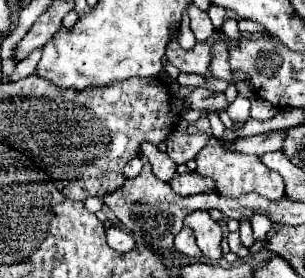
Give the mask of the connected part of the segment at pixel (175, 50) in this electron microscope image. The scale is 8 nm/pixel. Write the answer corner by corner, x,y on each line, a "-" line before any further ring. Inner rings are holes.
214,29
206,41
196,41
192,49
182,49
176,39
172,39
166,47
166,57
172,65
176,65
180,71
186,73
198,73
206,79
212,79
210,63
212,63
212,45
222,43
222,31

